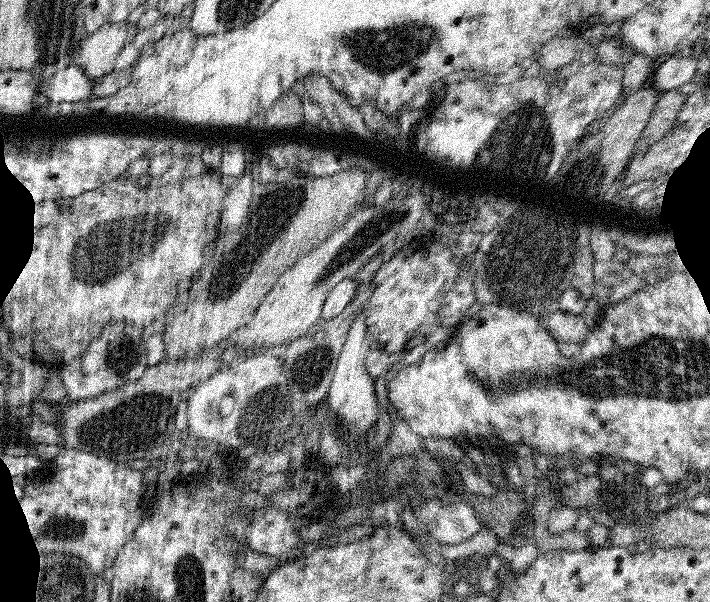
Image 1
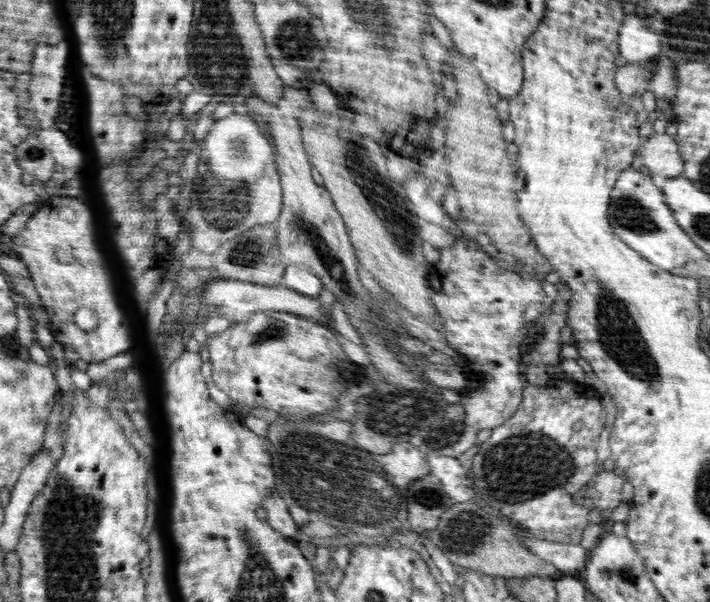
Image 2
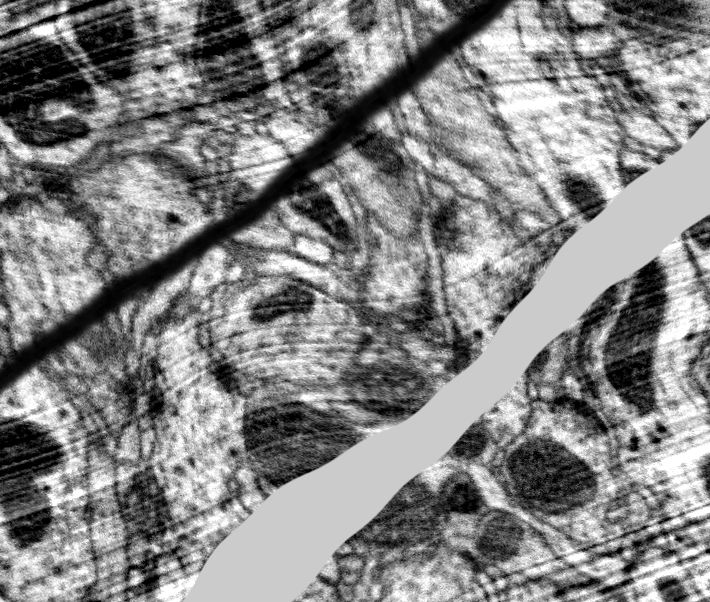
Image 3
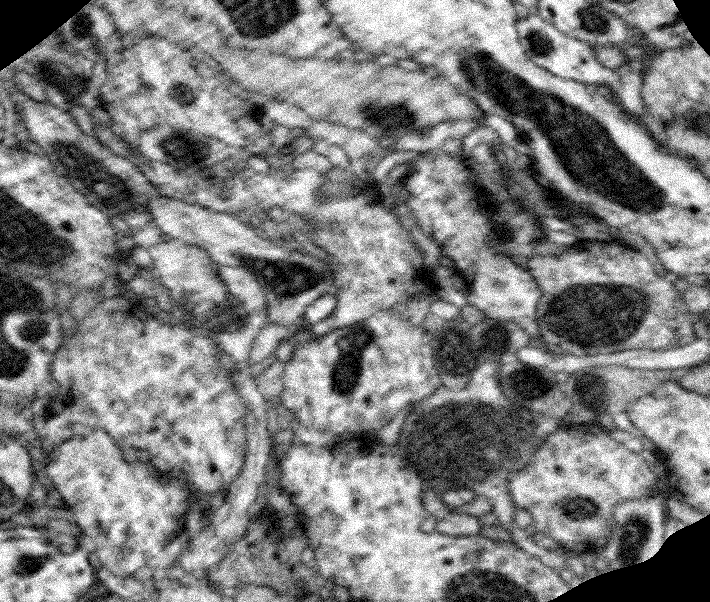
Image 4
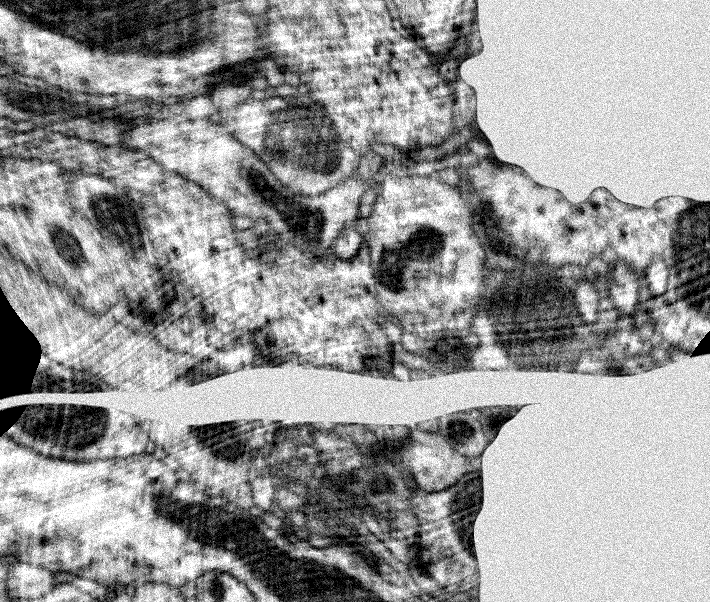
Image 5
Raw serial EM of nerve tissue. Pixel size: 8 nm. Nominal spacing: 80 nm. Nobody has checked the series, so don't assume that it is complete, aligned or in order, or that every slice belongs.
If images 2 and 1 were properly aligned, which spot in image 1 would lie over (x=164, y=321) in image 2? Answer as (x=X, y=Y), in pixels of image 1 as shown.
(x=365, y=435)

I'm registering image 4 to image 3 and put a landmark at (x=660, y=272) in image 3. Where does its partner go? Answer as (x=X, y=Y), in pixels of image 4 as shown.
(x=542, y=98)

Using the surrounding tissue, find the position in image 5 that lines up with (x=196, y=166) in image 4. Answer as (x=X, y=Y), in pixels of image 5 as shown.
(x=136, y=205)

